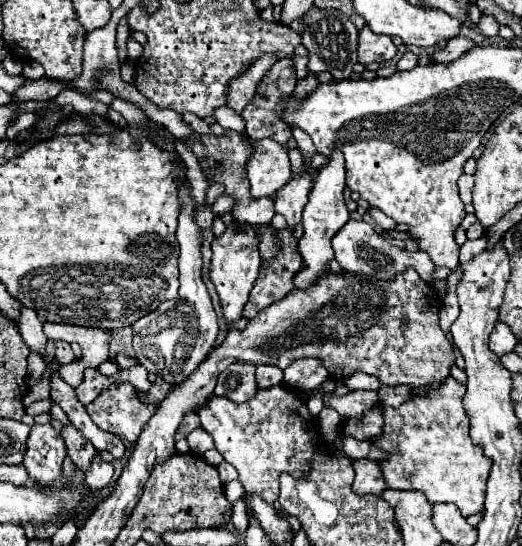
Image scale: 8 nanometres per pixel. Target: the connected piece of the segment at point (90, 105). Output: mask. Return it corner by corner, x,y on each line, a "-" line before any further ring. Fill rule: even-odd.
66,89
66,91
62,91
54,101
56,101
58,105
70,103
76,113
98,113
98,115
104,115
104,117
108,115
108,105
104,105
104,103
100,103
100,101
96,101
96,99
90,99
90,97
82,95
82,93
78,93
78,91

